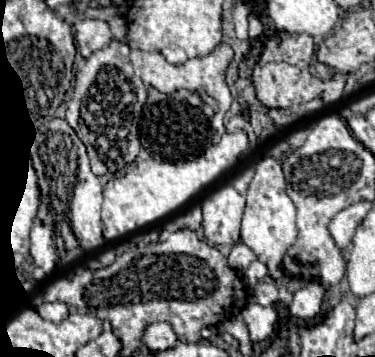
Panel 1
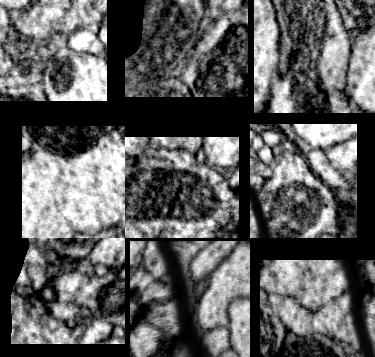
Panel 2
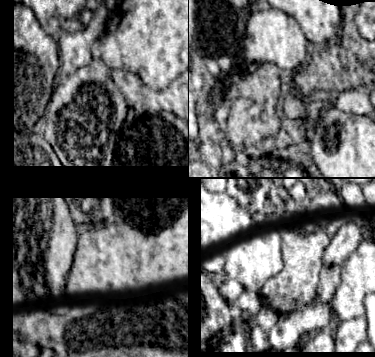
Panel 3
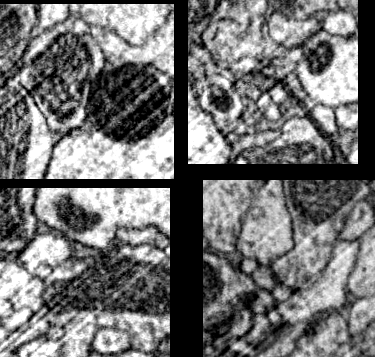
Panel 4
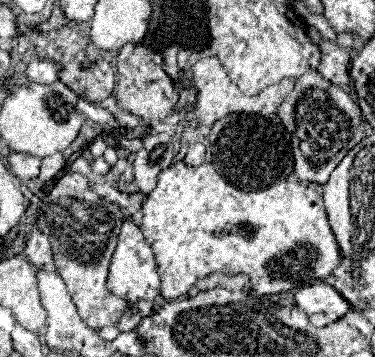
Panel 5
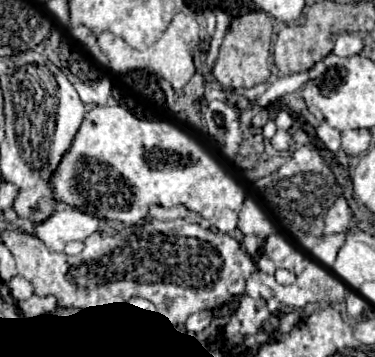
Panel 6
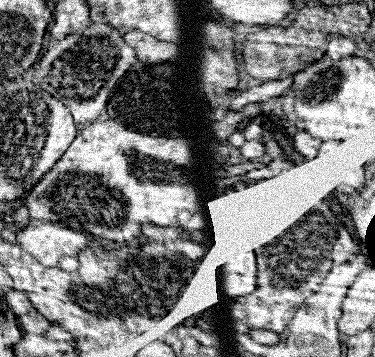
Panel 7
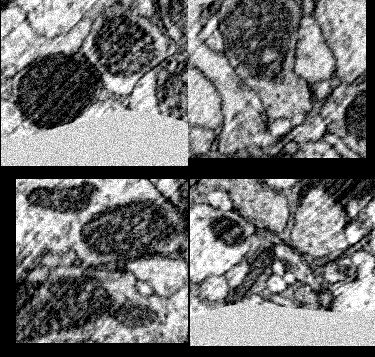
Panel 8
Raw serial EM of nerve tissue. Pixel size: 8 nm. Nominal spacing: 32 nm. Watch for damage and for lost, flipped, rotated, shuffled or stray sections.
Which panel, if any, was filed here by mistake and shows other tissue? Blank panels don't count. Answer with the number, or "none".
none

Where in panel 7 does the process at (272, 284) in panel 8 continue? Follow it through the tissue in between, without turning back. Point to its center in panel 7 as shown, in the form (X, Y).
(251, 151)

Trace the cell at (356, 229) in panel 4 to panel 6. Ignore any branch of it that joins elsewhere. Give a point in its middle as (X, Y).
(337, 220)

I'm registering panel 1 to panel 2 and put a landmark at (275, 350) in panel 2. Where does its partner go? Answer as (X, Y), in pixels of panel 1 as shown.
(137, 108)

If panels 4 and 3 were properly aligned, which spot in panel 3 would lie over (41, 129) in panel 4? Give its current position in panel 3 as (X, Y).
(65, 217)

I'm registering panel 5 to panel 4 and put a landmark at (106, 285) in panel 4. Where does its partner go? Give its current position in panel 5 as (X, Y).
(255, 329)

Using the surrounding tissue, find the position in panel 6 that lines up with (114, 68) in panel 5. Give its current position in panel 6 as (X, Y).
(275, 37)

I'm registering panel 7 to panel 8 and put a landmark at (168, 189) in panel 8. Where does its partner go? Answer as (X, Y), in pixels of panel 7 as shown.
(46, 158)

